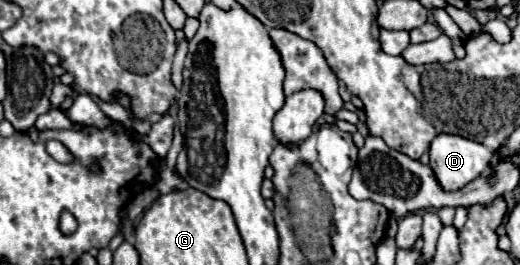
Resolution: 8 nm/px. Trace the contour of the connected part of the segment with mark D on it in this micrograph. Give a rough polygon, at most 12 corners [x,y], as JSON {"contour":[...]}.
{"contour":[[439,134],[429,166],[455,192],[479,178],[493,152],[479,142]]}

